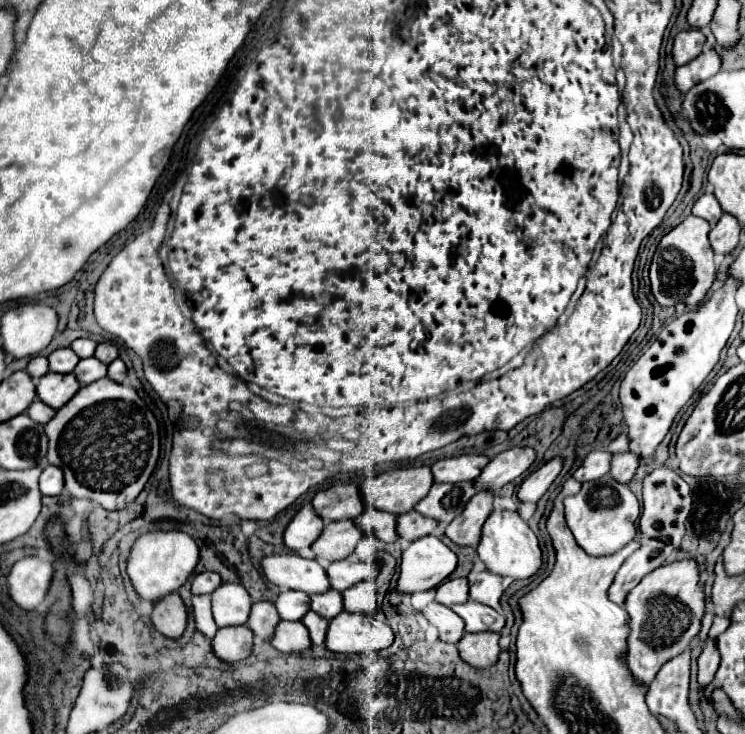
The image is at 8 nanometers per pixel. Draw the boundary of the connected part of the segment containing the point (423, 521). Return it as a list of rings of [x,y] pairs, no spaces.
[[[418,511],[404,513],[404,515],[398,517],[398,533],[400,533],[400,537],[406,539],[406,541],[416,541],[416,539],[420,539],[420,537],[432,535],[436,527],[438,527],[438,521],[436,521],[436,519],[424,517],[424,515],[418,513]]]

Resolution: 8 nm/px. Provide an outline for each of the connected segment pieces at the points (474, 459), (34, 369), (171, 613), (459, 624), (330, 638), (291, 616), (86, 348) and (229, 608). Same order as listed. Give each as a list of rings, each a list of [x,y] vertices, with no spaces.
[[[464,453],[464,455],[436,461],[432,465],[432,475],[434,475],[434,481],[446,481],[446,483],[472,481],[482,473],[482,469],[488,463],[490,463],[490,459],[486,455]]]
[[[42,355],[32,357],[30,363],[28,363],[28,367],[26,367],[26,371],[30,373],[30,377],[32,377],[34,381],[38,381],[42,375],[48,373],[48,359],[42,357]]]
[[[172,593],[170,597],[164,597],[158,603],[154,603],[152,623],[156,631],[160,631],[164,637],[168,639],[182,637],[186,629],[186,621],[188,621],[188,613],[178,593]]]
[[[432,601],[420,613],[428,619],[428,623],[432,623],[438,629],[440,641],[458,643],[462,639],[464,621],[460,621],[460,617],[456,613],[452,613],[450,607],[444,607],[444,605]]]
[[[342,611],[338,617],[334,617],[326,633],[326,647],[332,653],[344,655],[380,651],[390,647],[392,643],[394,633],[386,623],[348,611]]]
[[[284,591],[274,605],[284,621],[300,621],[310,611],[310,597],[302,591]]]
[[[76,339],[76,341],[72,343],[72,349],[74,349],[74,353],[76,353],[78,357],[92,357],[96,345],[98,345],[98,343],[92,341],[92,339]]]
[[[222,583],[212,593],[212,613],[218,627],[246,625],[252,611],[252,597],[242,585]]]

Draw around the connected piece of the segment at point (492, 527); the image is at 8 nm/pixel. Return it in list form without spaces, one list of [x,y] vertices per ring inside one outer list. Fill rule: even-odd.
[[[494,511],[492,517],[488,517],[482,529],[478,557],[490,573],[500,575],[500,577],[510,577],[512,581],[530,579],[542,567],[542,549],[540,549],[538,537],[526,525],[526,521],[518,513],[512,513],[512,511]]]

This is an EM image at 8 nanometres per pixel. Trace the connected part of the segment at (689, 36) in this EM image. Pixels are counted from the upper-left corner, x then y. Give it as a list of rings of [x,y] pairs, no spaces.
[[[688,29],[680,31],[674,37],[674,47],[672,47],[672,57],[676,65],[686,65],[690,63],[696,55],[702,53],[702,47],[706,43],[706,37],[698,29]]]

